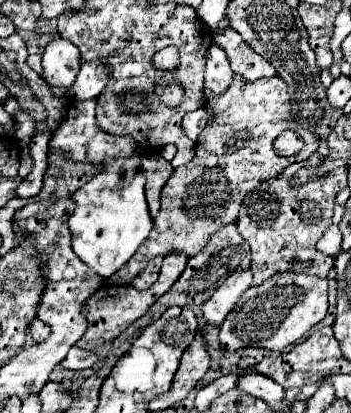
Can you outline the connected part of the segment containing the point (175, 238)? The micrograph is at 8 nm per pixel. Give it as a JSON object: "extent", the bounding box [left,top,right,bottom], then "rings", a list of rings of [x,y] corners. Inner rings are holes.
{"extent":[111,75,319,283],"rings":[[[235,75],[229,91],[207,101],[205,109],[209,121],[199,135],[195,157],[187,165],[177,167],[167,179],[161,191],[161,211],[147,243],[137,249],[137,255],[133,255],[117,275],[111,277],[113,283],[129,283],[153,257],[167,255],[169,251],[185,251],[193,257],[207,245],[215,231],[237,221],[247,191],[255,191],[263,181],[277,177],[289,165],[287,157],[279,157],[273,151],[273,141],[281,131],[293,129],[305,139],[307,147],[297,155],[297,161],[309,159],[315,149],[319,149],[319,139],[315,141],[315,135],[311,135],[309,129],[299,127],[293,119],[287,83],[277,75],[261,79],[259,83],[243,83],[239,75]]]}

